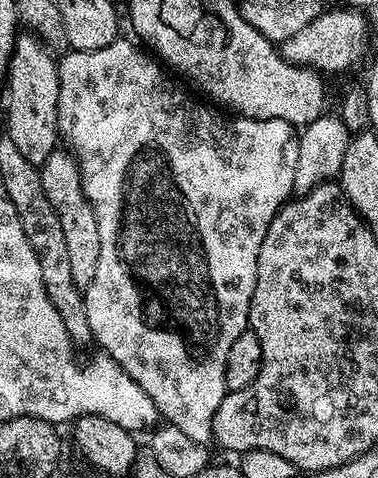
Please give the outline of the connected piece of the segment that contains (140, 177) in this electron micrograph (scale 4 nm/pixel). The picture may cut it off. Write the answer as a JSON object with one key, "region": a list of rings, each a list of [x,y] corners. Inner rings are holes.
{"region":[[[119,38],[113,40],[108,46],[104,46],[100,50],[88,50],[87,52],[67,51],[65,53],[67,56],[64,58],[61,57],[58,60],[58,81],[60,82],[58,130],[61,139],[63,141],[67,140],[71,144],[67,145],[72,149],[74,159],[78,161],[78,169],[80,170],[80,178],[84,186],[84,194],[88,198],[90,205],[94,208],[96,226],[100,226],[100,263],[96,266],[96,278],[92,278],[92,282],[84,289],[86,309],[88,310],[88,326],[90,327],[93,343],[95,345],[98,343],[102,347],[99,349],[120,364],[122,369],[140,386],[140,390],[144,390],[144,394],[148,394],[148,398],[152,398],[152,402],[158,407],[161,419],[169,427],[188,434],[188,438],[192,438],[192,442],[209,445],[214,440],[214,425],[216,423],[214,415],[220,406],[220,402],[225,400],[228,395],[226,386],[226,359],[228,358],[228,350],[232,350],[232,342],[236,342],[236,338],[240,338],[240,334],[247,331],[250,323],[250,303],[252,302],[252,294],[256,290],[256,270],[258,269],[258,259],[260,258],[260,246],[268,234],[268,226],[272,222],[272,218],[276,218],[276,214],[282,209],[282,205],[291,199],[292,193],[294,192],[294,175],[296,174],[296,162],[298,161],[298,136],[296,135],[295,125],[284,122],[283,120],[253,120],[247,116],[233,116],[227,114],[225,111],[219,110],[217,107],[211,106],[209,103],[203,102],[201,99],[198,99],[199,101],[193,100],[184,89],[177,88],[166,77],[167,69],[153,55],[147,54],[148,56],[145,56],[137,48],[139,45],[137,43],[134,44],[129,44],[125,38]]]}

